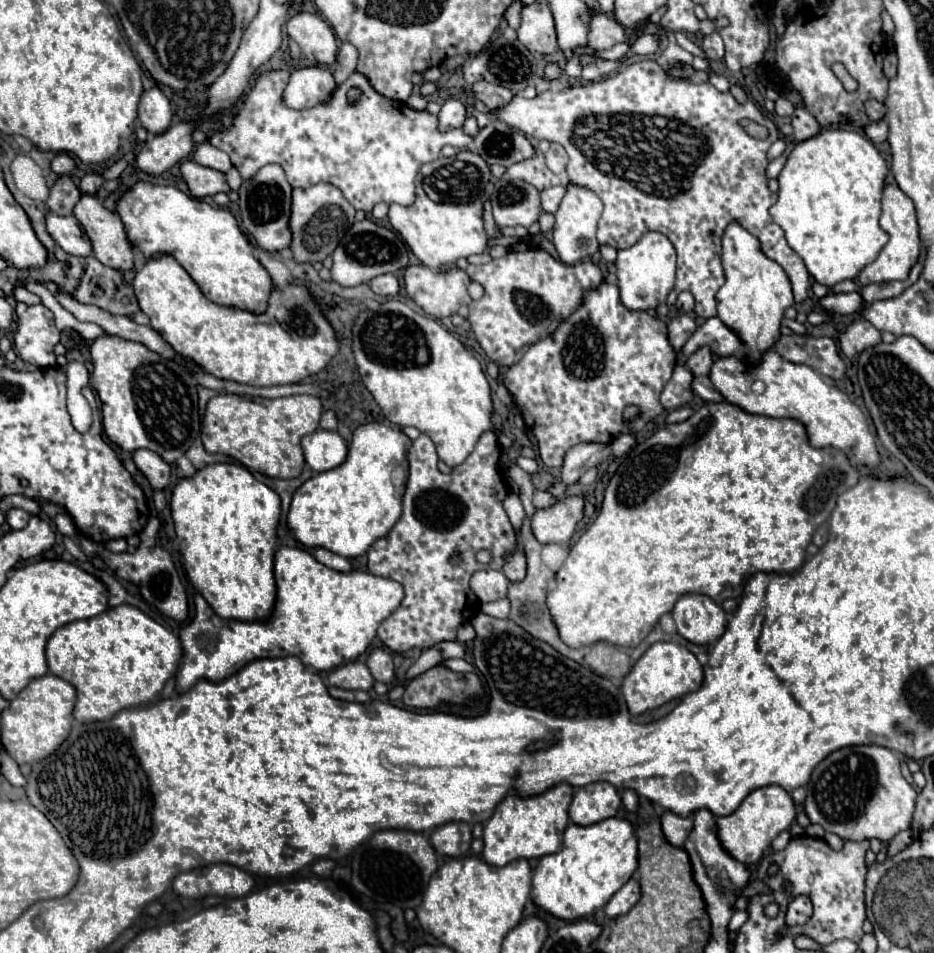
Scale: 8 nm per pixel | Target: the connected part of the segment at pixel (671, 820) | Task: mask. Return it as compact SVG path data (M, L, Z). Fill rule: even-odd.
M674 812L662 814L662 832L672 846L680 848L684 844L684 840L688 838L692 826L694 826L692 818L682 818L682 816L676 816Z

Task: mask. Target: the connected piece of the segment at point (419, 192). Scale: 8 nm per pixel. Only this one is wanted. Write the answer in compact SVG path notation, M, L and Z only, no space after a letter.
M460 150L452 158L438 158L418 172L416 178L416 200L412 206L392 204L388 220L392 228L404 238L414 256L428 268L440 268L444 264L454 264L458 258L468 258L470 254L484 254L488 250L488 234L484 230L484 202L490 186L490 168L484 158L470 150Z

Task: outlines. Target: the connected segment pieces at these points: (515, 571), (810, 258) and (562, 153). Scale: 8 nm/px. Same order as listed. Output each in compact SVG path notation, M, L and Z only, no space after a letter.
M520 550L508 554L504 568L508 568L508 580L512 580L512 582L522 580L526 576L526 558L524 558L524 554Z
M822 130L818 136L800 142L792 150L786 166L778 176L778 202L770 208L770 216L784 230L790 248L804 260L810 276L818 284L832 288L842 280L856 278L864 266L874 262L882 246L888 242L888 234L878 224L886 174L888 166L880 152L856 130Z
M556 142L550 144L550 150L544 154L544 158L546 158L548 168L552 172L556 172L556 174L564 172L566 166L568 166L568 154L566 154L566 150L560 144L556 144Z

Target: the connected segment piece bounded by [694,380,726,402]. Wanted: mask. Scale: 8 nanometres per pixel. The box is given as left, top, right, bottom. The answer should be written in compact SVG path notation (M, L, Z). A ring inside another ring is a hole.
M694 380L694 394L698 394L702 400L708 400L708 402L726 402L726 398L716 388L706 386L700 380Z

